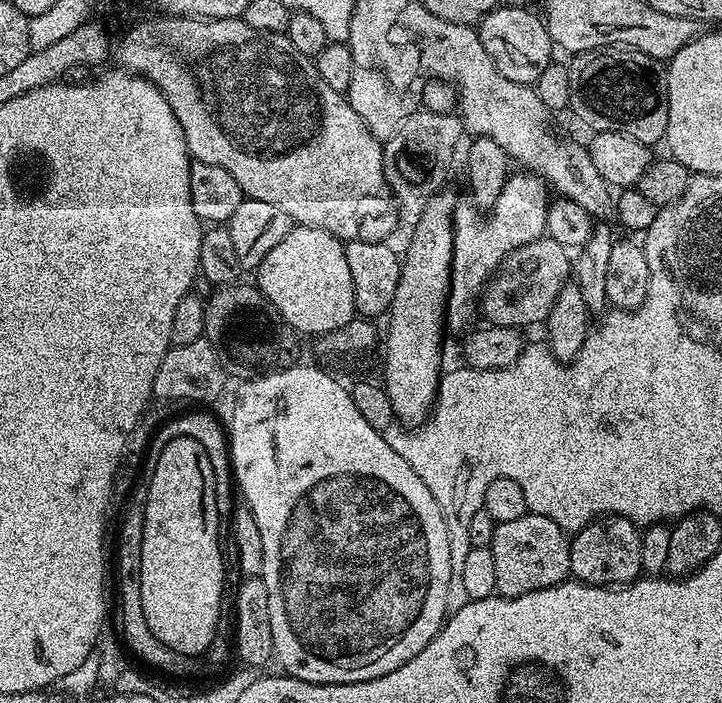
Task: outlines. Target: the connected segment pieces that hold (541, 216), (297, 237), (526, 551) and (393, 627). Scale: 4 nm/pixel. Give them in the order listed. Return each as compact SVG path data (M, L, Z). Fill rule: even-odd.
M516 170L509 175L506 186L502 186L502 194L498 194L498 200L485 211L488 212L485 216L471 202L455 205L452 213L452 287L448 289L446 305L446 324L451 331L453 328L463 333L473 327L472 319L478 316L476 299L479 296L481 299L486 285L500 271L504 259L514 249L541 239L547 233L548 192L549 185L541 176Z
M294 226L255 269L254 280L260 292L297 333L336 332L357 315L344 245L345 241L326 230Z
M528 512L514 522L497 524L492 539L494 575L498 578L496 591L505 598L530 594L534 590L546 590L555 584L563 584L570 576L569 537L550 518Z
M296 362L289 368L278 368L275 371L253 376L251 379L245 379L239 386L241 386L240 393L237 394L236 405L232 408L232 428L230 424L232 475L239 495L240 492L244 495L243 503L254 514L254 522L258 522L258 534L262 534L262 558L264 559L262 579L266 582L266 590L270 594L270 630L274 634L274 646L272 650L275 659L277 661L280 659L280 664L284 667L281 669L287 675L292 676L296 680L310 682L311 684L353 684L354 682L366 682L374 678L382 678L382 674L390 674L394 670L398 670L398 666L410 662L410 658L414 658L414 654L418 654L435 638L440 632L440 629L443 628L444 621L449 615L448 607L446 606L446 594L450 586L450 578L453 575L452 567L450 566L450 538L448 537L442 510L438 506L438 502L434 502L434 494L430 494L426 482L422 482L422 478L418 478L418 474L414 474L414 470L410 465L390 447L390 442L385 440L383 431L370 426L370 423L362 418L357 407L354 406L351 391L347 387L343 388L330 373L323 372L320 368L311 368L310 365L302 364L302 362Z

